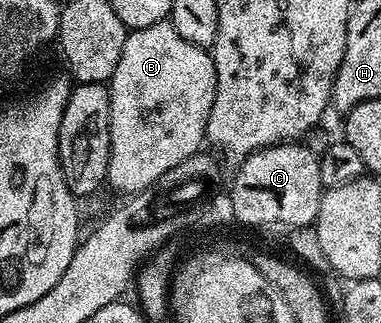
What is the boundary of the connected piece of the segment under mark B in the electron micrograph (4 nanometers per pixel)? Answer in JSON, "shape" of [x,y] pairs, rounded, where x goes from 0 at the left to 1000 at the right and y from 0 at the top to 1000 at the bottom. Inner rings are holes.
{"shape":[[[444,62],[388,74],[388,87],[344,93],[315,161],[315,198],[289,241],[289,492],[278,548],[320,607],[349,607],[383,588],[430,533],[483,508],[522,474],[541,440],[546,359],[556,310],[567,310],[567,211],[562,170],[549,152],[504,136],[462,99]]]}

